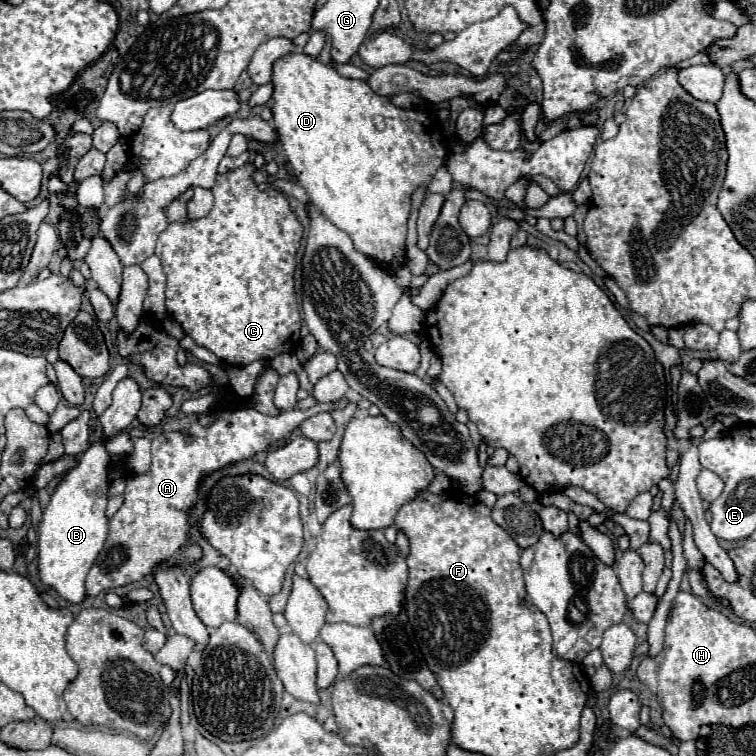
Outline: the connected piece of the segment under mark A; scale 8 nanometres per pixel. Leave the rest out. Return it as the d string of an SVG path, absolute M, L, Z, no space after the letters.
M339 401L337 405L319 403L313 409L285 411L277 417L263 415L251 407L221 409L215 413L217 421L207 427L207 437L187 437L185 433L163 433L155 437L151 443L151 469L147 473L127 477L125 501L115 517L109 519L109 537L85 581L87 597L97 597L103 591L143 579L185 545L189 529L187 511L195 503L197 483L203 475L209 475L229 463L253 457L269 443L287 437L307 417L333 407L343 407L345 403L347 401Z

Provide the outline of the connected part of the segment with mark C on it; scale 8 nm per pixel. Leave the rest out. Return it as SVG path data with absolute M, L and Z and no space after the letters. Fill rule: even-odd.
M245 163L245 167L217 175L211 189L215 197L213 211L197 221L171 223L159 235L155 247L167 275L167 313L199 347L209 349L229 365L247 365L257 359L273 359L279 353L293 353L301 341L293 275L303 225L291 211L287 197L273 187L261 191L253 181L253 173L253 163Z

